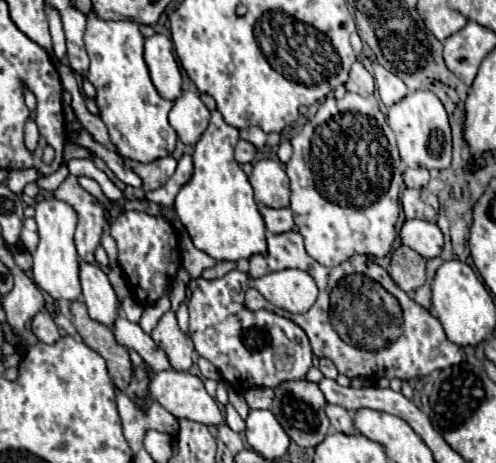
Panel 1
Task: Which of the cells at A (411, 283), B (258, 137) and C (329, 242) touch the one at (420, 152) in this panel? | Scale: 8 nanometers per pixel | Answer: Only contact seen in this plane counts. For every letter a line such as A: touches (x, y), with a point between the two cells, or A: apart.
A: apart
B: apart
C: touches (395, 139)

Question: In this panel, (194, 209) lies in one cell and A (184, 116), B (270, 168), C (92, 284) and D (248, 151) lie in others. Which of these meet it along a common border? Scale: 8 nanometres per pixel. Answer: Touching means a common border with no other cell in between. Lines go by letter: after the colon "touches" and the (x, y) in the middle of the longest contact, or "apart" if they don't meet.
A: touches (205, 129)
B: touches (252, 189)
C: apart
D: touches (234, 154)

